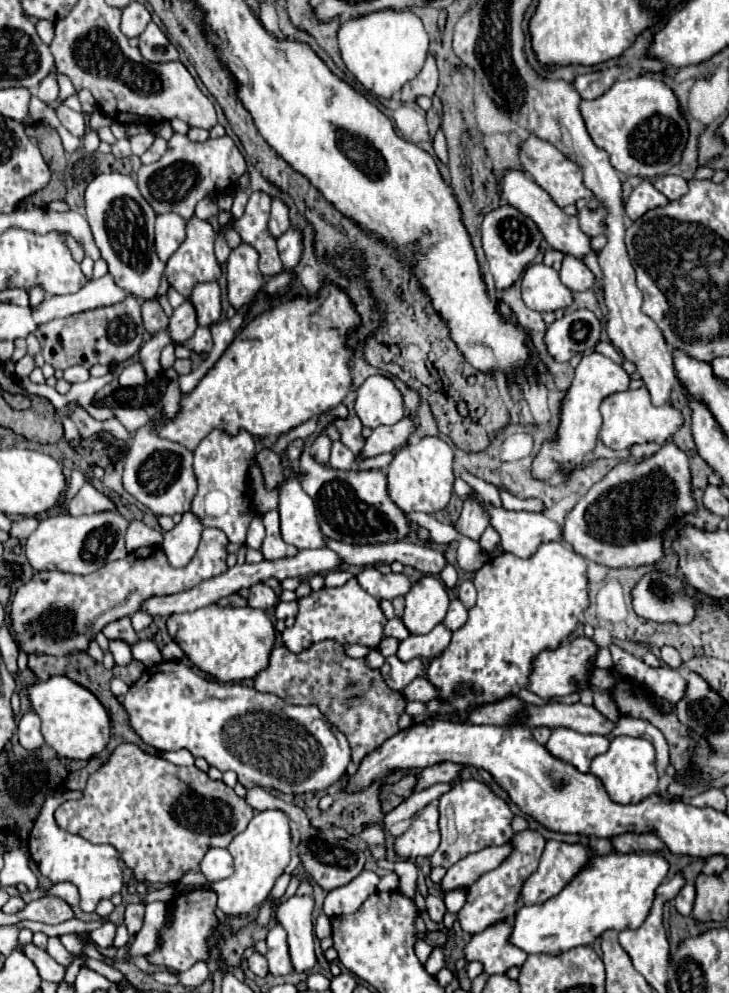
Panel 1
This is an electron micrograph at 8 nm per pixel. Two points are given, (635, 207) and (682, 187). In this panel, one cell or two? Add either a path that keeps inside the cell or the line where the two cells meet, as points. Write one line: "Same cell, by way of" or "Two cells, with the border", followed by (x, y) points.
Two cells, with the border (652, 180), (653, 185), (660, 192), (662, 192), (662, 194), (664, 194), (664, 196), (666, 196), (668, 200), (671, 201)

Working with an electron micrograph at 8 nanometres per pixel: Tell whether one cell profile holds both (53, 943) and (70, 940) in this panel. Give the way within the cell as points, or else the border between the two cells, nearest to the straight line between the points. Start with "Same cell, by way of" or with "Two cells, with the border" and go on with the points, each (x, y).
Two cells, with the border (59, 937), (62, 946), (64, 946), (64, 948), (66, 948), (68, 952), (82, 953)

